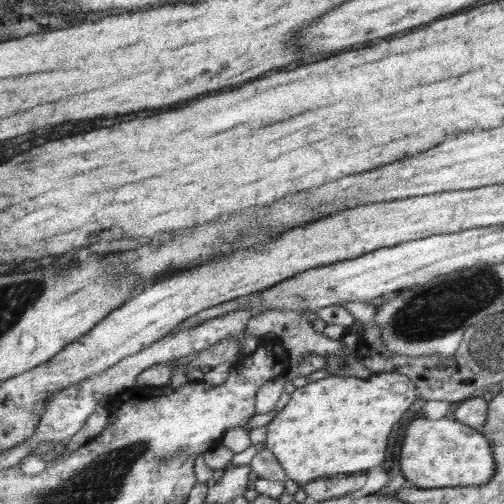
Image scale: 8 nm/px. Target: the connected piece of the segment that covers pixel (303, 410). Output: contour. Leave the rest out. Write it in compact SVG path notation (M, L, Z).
M377 372L368 377L331 375L296 388L285 404L265 425L265 449L279 461L285 475L299 487L309 481L339 474L345 476L365 472L382 466L387 458L387 438L391 428L403 418L403 414L416 398L415 383L401 373Z

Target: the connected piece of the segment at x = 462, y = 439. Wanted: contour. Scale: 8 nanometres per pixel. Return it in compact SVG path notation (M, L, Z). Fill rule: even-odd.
M417 417L413 419L410 424L405 428L403 439L401 439L401 445L399 447L399 466L401 470L402 476L413 483L413 486L417 488L455 488L459 486L481 486L481 484L487 484L489 480L491 480L491 476L495 474L495 461L493 461L493 451L491 445L489 445L489 441L481 435L478 430L463 424L455 419L448 420L447 418L437 418L437 420L428 419L425 417Z

